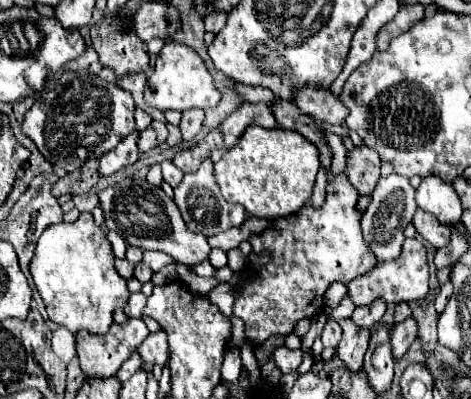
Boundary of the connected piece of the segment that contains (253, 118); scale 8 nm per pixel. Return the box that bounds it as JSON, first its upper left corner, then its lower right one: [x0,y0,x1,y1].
[221,102,275,148]

